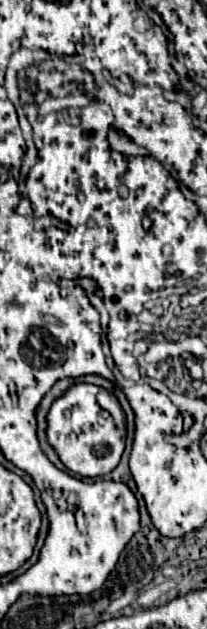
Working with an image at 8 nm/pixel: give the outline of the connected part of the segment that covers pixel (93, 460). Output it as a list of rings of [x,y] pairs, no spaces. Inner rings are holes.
[[[74,383],[62,397],[54,399],[46,417],[48,443],[54,447],[60,461],[72,469],[72,473],[82,477],[98,477],[110,473],[118,465],[120,453],[124,451],[124,435],[116,429],[110,413],[96,403],[98,391],[98,385]]]

